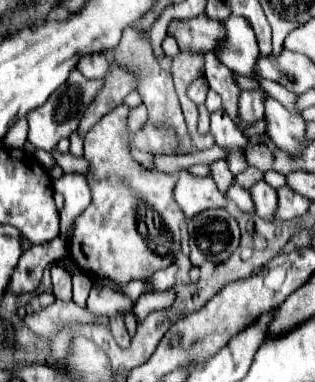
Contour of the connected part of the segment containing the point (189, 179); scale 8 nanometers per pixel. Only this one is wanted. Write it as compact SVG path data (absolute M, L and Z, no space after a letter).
M188 170L180 172L178 184L174 188L174 198L178 206L184 210L186 218L196 216L198 212L210 208L226 208L226 196L216 188L212 178L198 178L188 174Z

